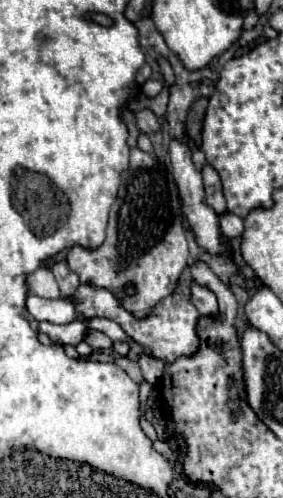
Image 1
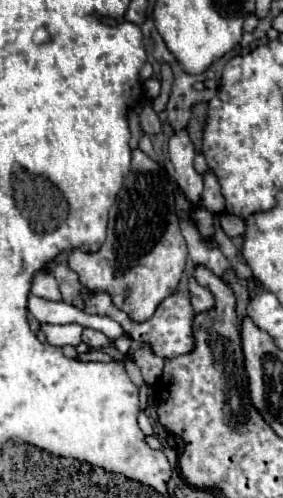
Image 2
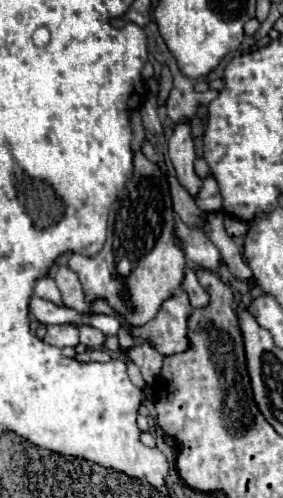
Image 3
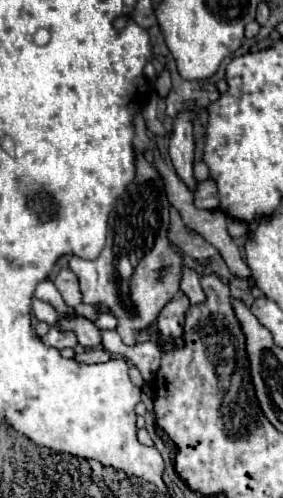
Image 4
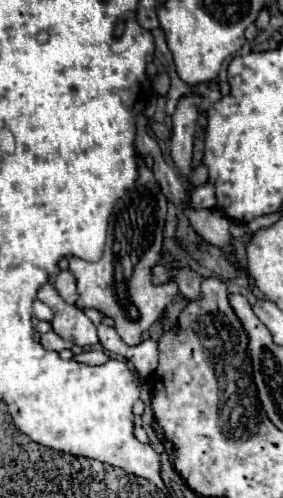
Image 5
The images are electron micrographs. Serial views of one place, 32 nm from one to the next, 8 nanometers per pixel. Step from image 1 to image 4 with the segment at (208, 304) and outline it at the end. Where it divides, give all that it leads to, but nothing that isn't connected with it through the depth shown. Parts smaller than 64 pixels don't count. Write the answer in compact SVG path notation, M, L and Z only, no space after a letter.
M184 268L182 270L180 288L190 298L190 304L202 304L206 300L206 294L204 294L202 286L198 284L198 274L192 268Z

